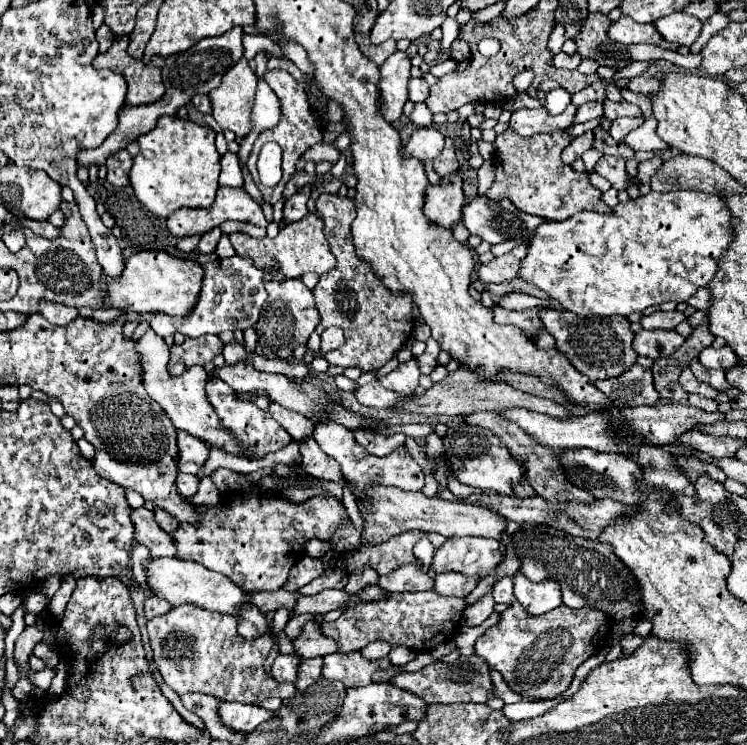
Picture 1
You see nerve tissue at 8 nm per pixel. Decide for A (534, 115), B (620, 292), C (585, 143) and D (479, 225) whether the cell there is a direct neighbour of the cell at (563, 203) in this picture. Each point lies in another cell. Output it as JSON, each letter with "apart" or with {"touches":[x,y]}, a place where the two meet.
{"A":{"touches":[536,134]},"B":{"touches":[578,212]},"C":{"touches":[561,153]},"D":{"touches":[526,212]}}

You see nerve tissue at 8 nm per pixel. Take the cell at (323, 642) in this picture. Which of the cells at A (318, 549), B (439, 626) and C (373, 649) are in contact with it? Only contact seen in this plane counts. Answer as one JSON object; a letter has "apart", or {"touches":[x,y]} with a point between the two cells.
{"A":"apart","B":{"touches":[330,637]},"C":"apart"}

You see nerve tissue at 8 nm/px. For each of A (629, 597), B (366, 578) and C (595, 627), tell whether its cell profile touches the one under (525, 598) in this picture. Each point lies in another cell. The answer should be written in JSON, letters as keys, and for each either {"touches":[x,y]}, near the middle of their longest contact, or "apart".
{"A":{"touches":[544,580]},"B":"apart","C":{"touches":[536,615]}}

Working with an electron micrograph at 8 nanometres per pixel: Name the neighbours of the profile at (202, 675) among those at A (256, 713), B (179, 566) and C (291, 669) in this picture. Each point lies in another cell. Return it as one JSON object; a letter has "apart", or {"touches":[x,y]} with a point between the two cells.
{"A":{"touches":[240,702]},"B":{"touches":[206,610]},"C":{"touches":[281,682]}}

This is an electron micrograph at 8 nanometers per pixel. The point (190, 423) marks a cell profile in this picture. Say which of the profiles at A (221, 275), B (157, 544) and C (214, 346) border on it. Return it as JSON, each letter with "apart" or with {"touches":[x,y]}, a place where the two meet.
{"A":{"touches":[157,333]},"B":"apart","C":{"touches":[182,372]}}

